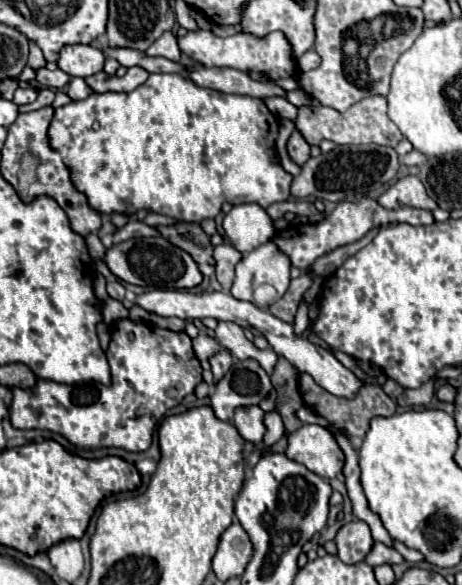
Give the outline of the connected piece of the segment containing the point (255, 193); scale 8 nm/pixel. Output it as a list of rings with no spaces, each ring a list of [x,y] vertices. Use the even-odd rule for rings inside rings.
[[[151,74],[147,82],[135,88],[131,94],[129,92],[103,92],[103,94],[95,92],[85,100],[71,102],[63,108],[55,108],[51,124],[47,128],[47,140],[51,148],[61,154],[63,162],[67,164],[71,172],[71,180],[75,188],[87,196],[87,202],[93,210],[97,210],[99,214],[109,214],[109,216],[113,212],[135,216],[137,210],[145,208],[149,212],[165,214],[185,222],[201,222],[205,218],[215,218],[221,212],[223,202],[229,202],[233,206],[253,202],[253,204],[259,204],[261,208],[267,208],[269,204],[275,204],[275,202],[285,202],[289,198],[289,186],[293,176],[283,170],[281,160],[277,156],[277,150],[275,150],[277,134],[279,134],[279,120],[273,112],[269,112],[263,100],[255,100],[251,96],[231,96],[231,94],[215,92],[209,88],[199,88],[195,82],[187,80],[187,76],[181,76],[181,74]]]

